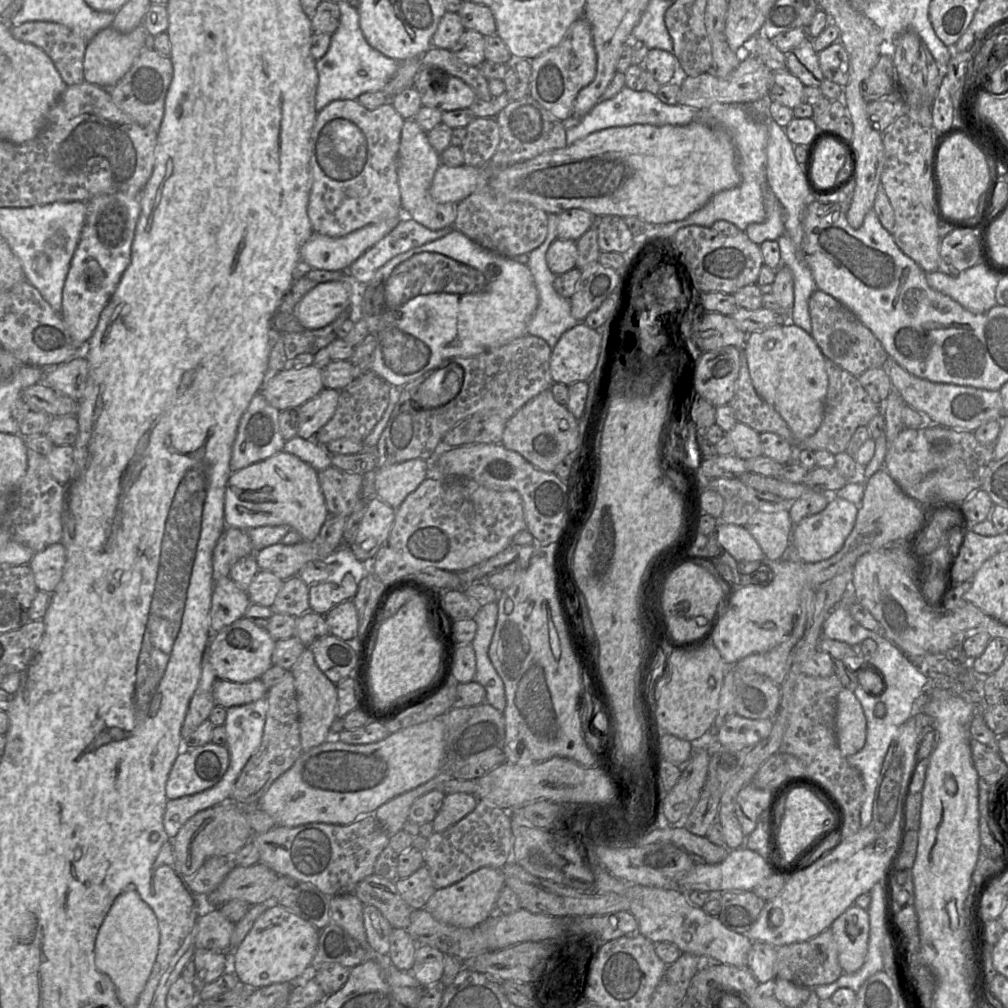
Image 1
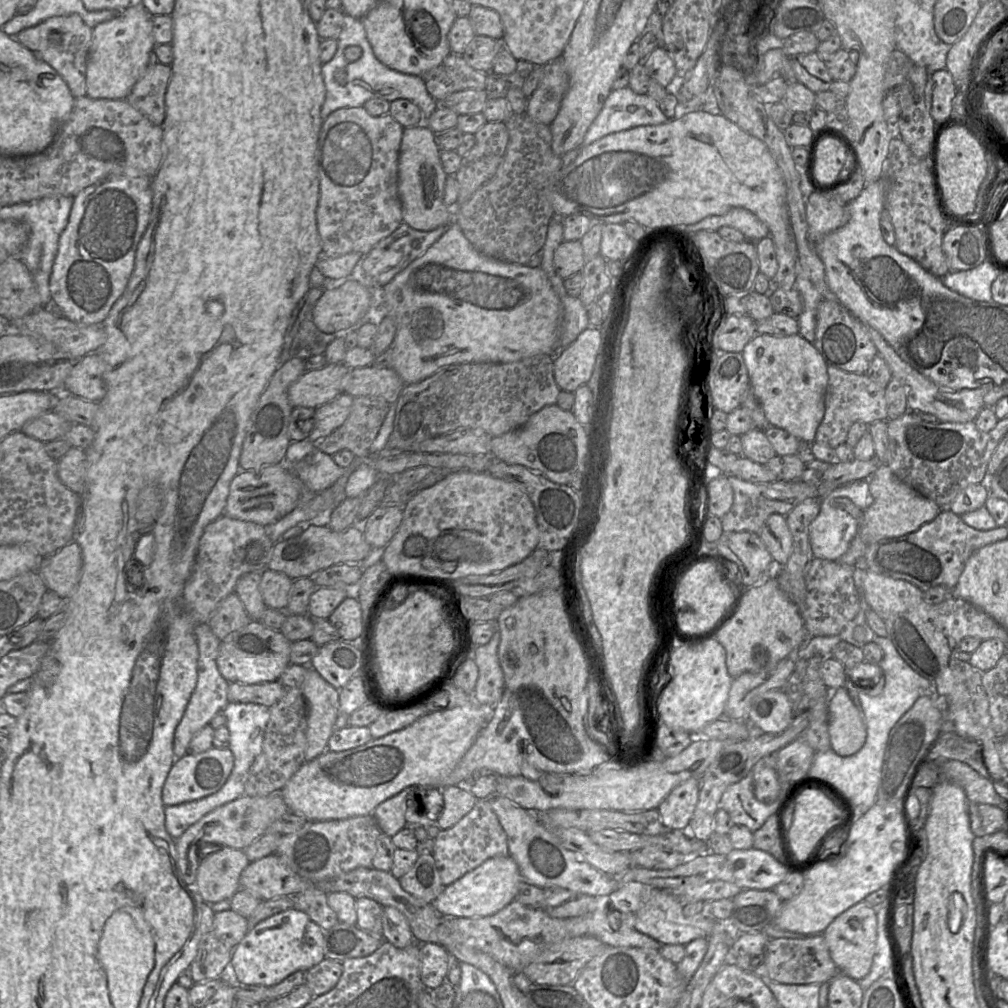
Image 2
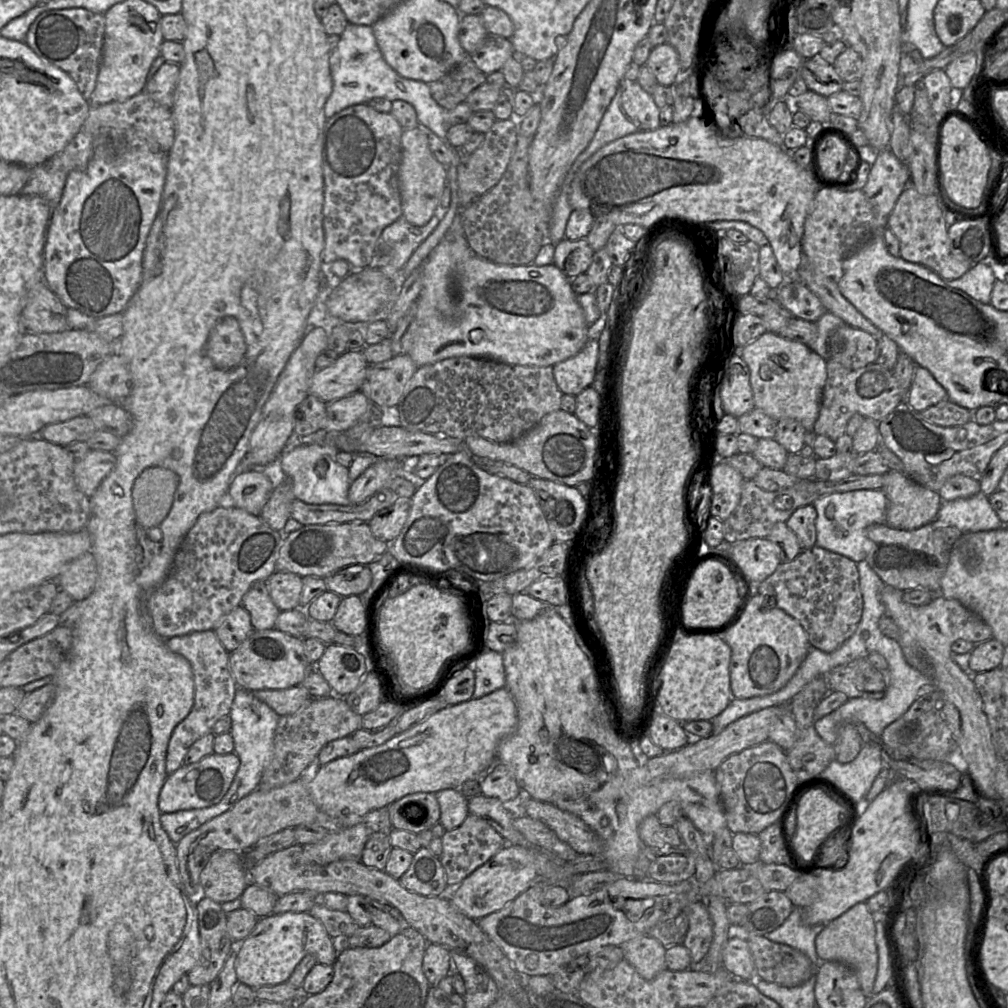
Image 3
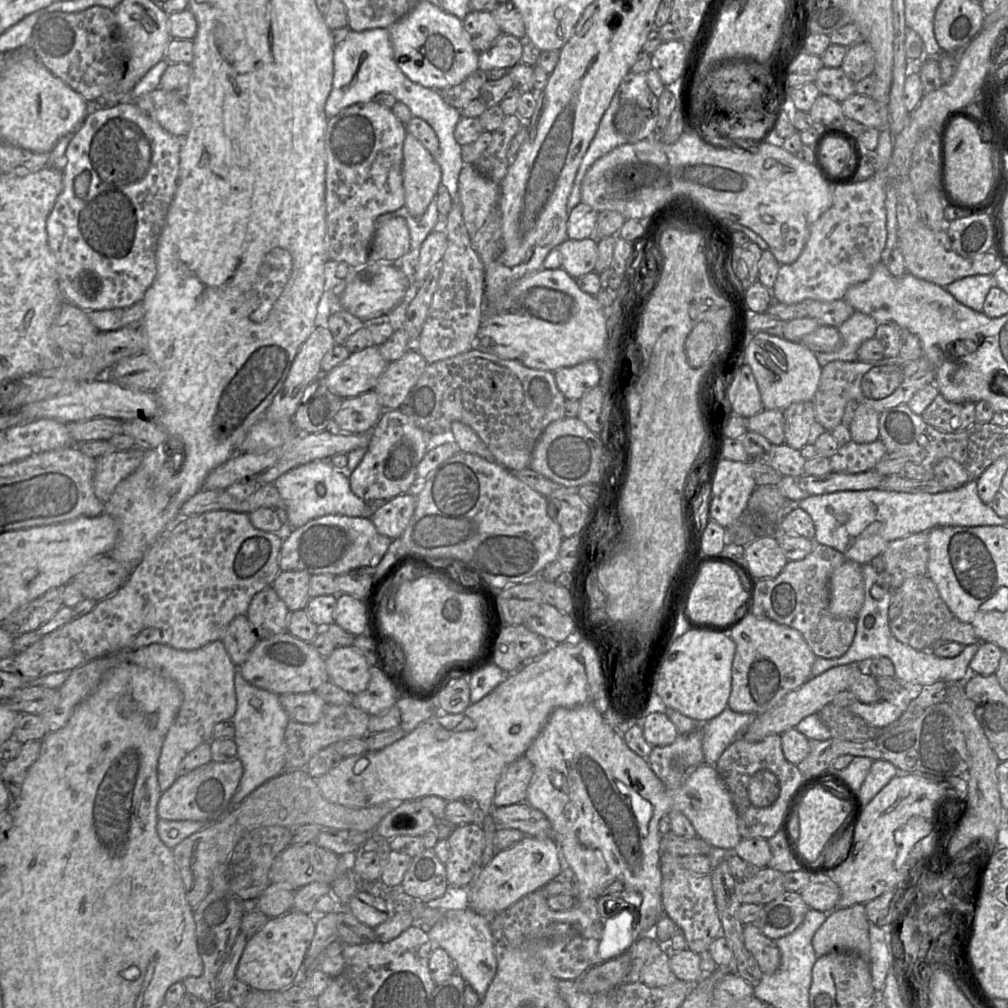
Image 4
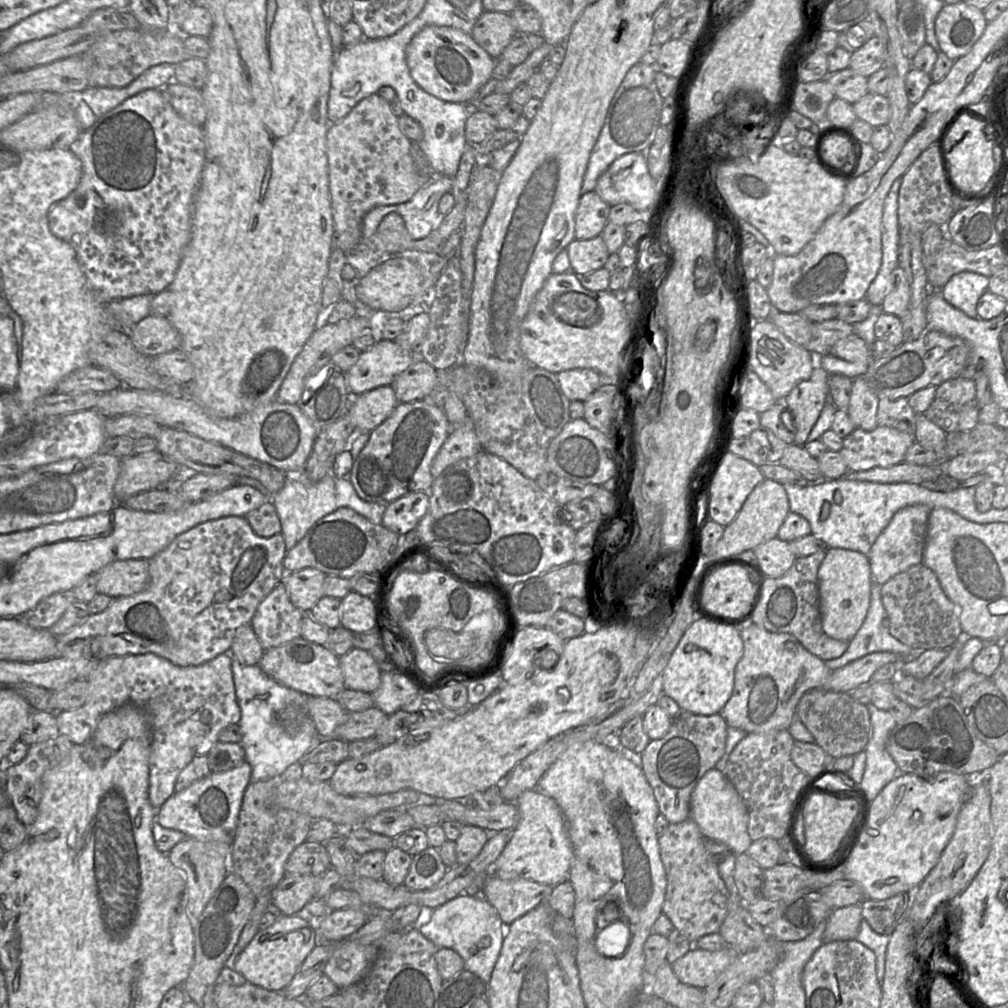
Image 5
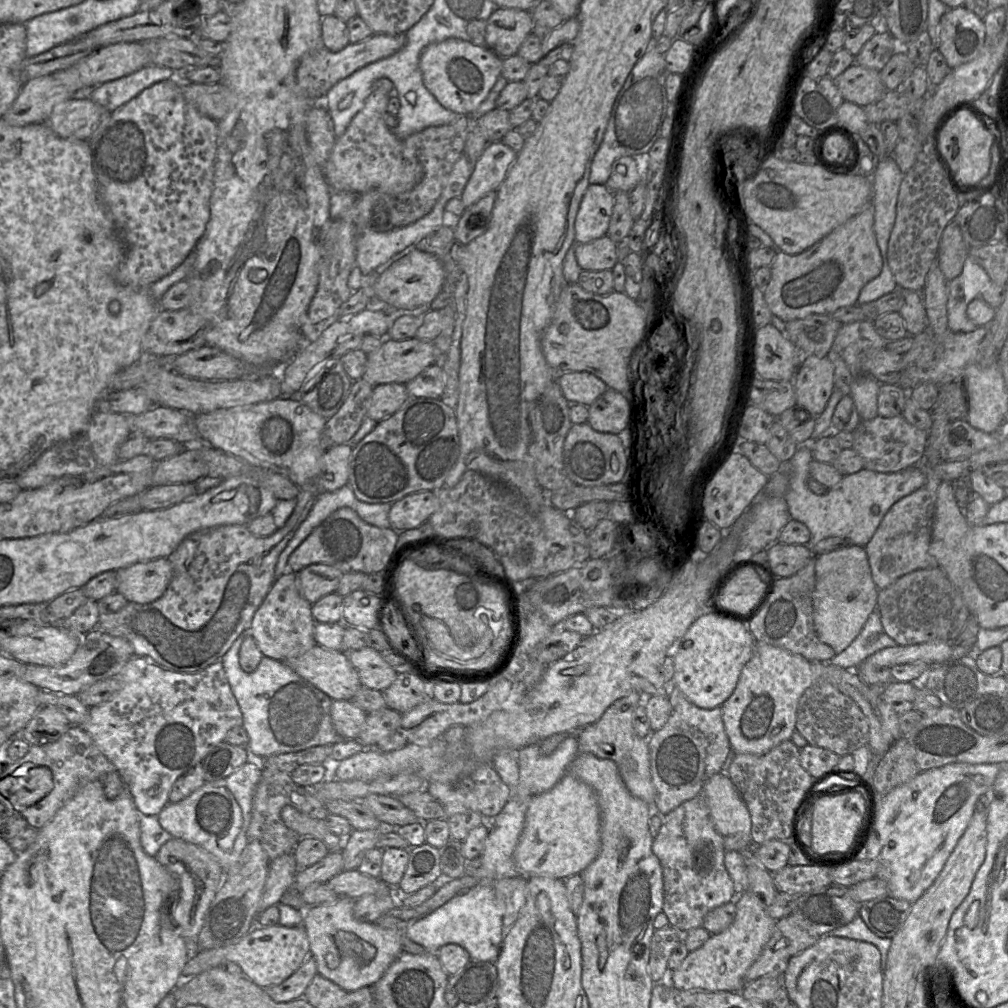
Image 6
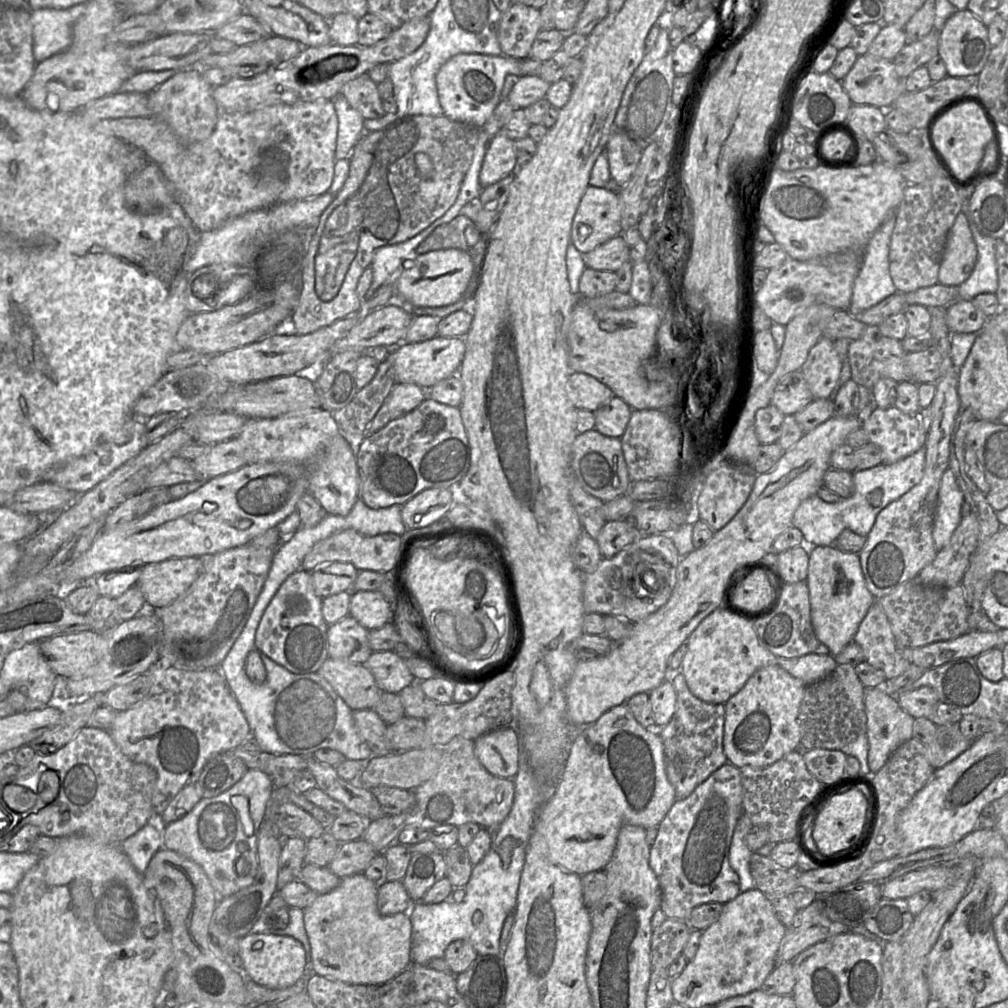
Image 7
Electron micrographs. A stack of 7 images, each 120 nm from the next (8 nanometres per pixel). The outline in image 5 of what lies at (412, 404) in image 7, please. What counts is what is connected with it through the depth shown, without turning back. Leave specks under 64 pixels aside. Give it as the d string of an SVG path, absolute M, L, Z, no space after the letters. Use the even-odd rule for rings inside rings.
M391 385L380 386L351 397L347 410L359 432L371 432L386 420L398 404Z

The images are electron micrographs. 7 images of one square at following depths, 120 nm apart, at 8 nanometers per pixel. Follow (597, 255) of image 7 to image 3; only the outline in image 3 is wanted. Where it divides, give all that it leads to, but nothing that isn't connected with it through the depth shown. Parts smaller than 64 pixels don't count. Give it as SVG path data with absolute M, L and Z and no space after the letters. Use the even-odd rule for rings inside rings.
M586 238L568 240L556 244L553 264L569 279L586 273L592 263L593 249Z

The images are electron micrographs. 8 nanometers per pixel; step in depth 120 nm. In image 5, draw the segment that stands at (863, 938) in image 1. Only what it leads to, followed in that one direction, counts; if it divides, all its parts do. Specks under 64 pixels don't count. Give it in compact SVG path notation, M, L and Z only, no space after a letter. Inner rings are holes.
M861 904L832 910L823 933L822 943L856 939L862 921Z

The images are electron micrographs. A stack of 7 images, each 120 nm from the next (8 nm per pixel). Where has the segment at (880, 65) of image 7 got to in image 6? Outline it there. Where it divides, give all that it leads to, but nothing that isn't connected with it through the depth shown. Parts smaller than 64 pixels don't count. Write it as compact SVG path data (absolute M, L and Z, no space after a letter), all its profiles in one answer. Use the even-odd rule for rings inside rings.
M855 62L833 80L844 101L861 107L879 101L888 91L880 78L880 71Z

